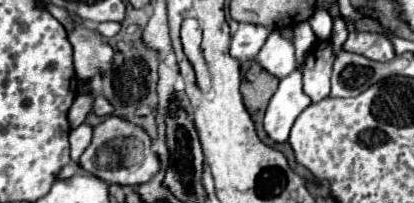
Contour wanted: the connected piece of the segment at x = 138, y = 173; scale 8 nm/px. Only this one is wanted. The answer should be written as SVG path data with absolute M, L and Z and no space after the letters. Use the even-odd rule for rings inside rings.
M111 116L93 128L93 140L89 148L81 154L79 166L83 168L83 172L97 176L109 184L137 186L147 182L159 170L159 160L151 152L151 140L145 130L129 124L123 118ZM141 146L143 146L143 158L141 158Z

